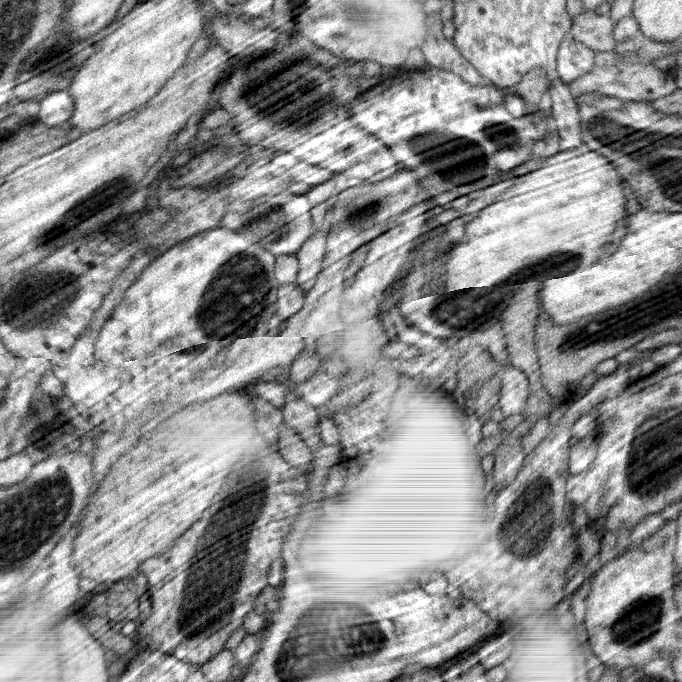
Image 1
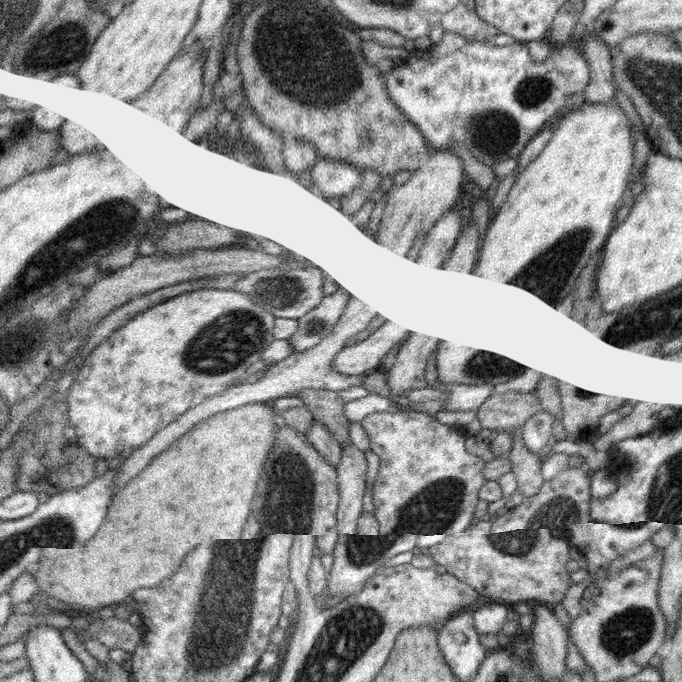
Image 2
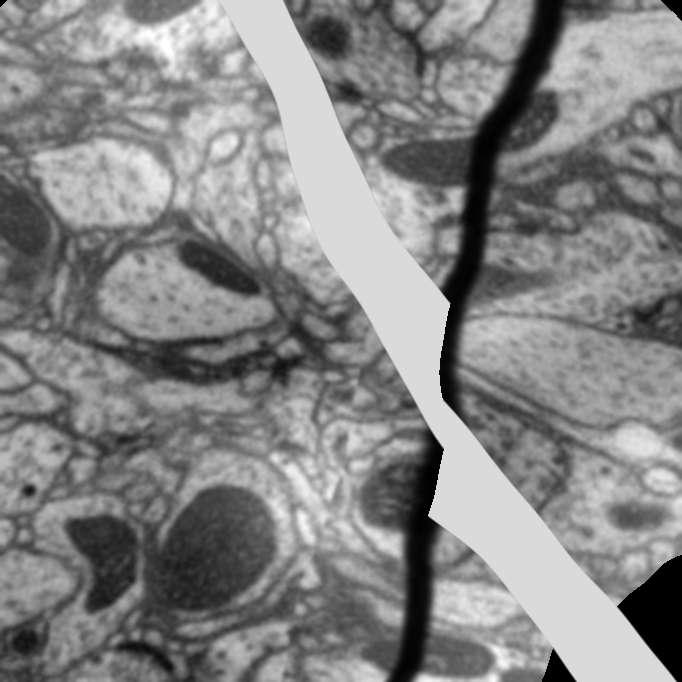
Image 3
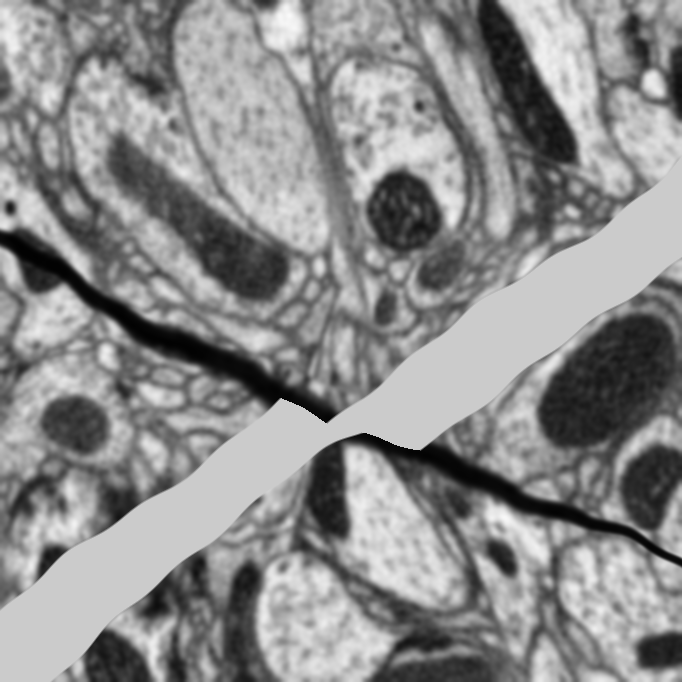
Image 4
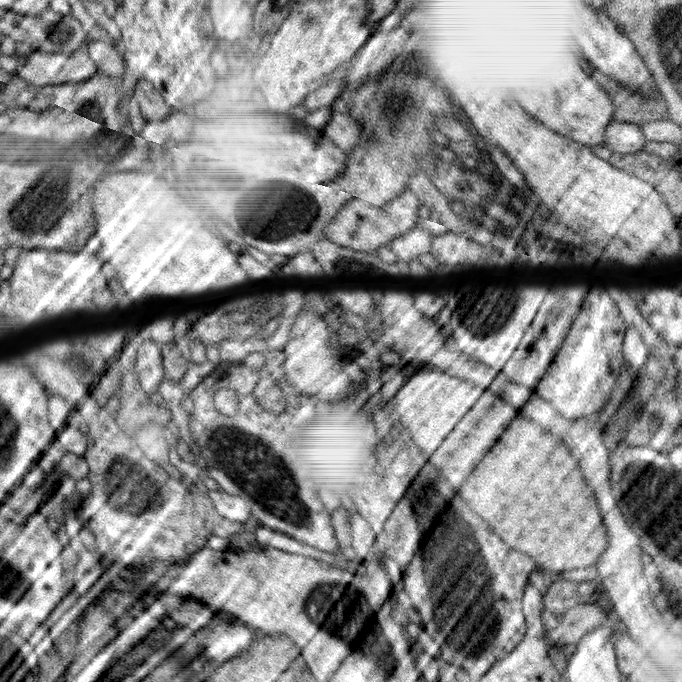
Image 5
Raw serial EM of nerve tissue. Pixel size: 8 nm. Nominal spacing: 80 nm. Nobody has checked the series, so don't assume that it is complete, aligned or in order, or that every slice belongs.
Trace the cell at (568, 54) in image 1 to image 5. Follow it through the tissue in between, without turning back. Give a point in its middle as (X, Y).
(104, 57)

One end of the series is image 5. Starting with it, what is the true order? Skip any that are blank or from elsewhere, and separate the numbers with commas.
5, 1, 2, 4, 3

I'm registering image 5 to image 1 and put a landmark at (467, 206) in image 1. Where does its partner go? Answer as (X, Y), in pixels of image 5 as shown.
(258, 261)

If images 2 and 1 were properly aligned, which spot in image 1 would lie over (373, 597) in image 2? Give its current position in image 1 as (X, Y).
(371, 607)

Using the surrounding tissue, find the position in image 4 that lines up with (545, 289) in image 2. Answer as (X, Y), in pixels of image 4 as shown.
(321, 498)

